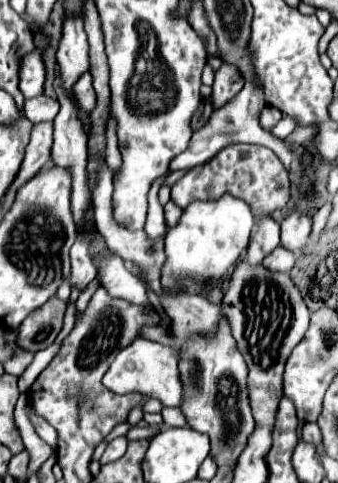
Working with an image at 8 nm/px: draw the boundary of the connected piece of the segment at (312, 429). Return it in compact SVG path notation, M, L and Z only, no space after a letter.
M307 422L301 426L301 438L305 438L305 442L313 442L313 444L319 444L321 442L321 432L319 432L319 426L315 422Z

